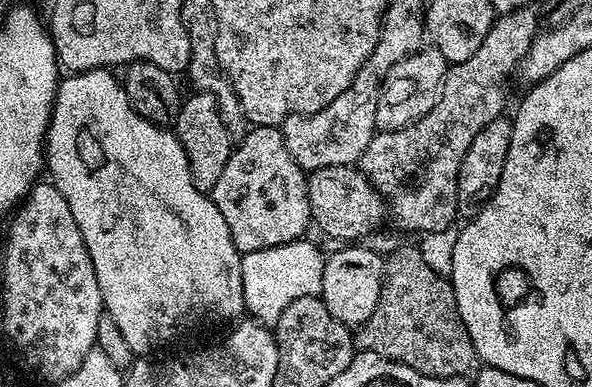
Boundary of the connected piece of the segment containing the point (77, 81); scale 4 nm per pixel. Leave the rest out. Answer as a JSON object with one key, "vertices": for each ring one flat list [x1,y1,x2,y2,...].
{"vertices":[[100,69,71,73,60,78,59,92,55,95,55,109,51,112,51,124,45,140,45,171,46,174,51,174,48,175,49,182,57,189,57,193,61,193,65,201,69,201,73,221,77,221,77,229,81,229,81,237,85,237,85,249,89,249,89,257,93,261,93,273,97,273,97,285,101,289,105,314,113,317,117,329,121,329,132,356,147,357,152,354,151,350,154,347,169,342,178,331,183,331,186,327,195,327,206,319,235,321,244,314,245,293,241,285,241,252,233,245,233,237,229,237,229,225,225,225,221,209,217,209,210,194,199,191,197,185,193,185,185,149,174,130,145,121,145,117,141,117,141,113,133,109,122,82,111,75,114,74,110,70]]}

